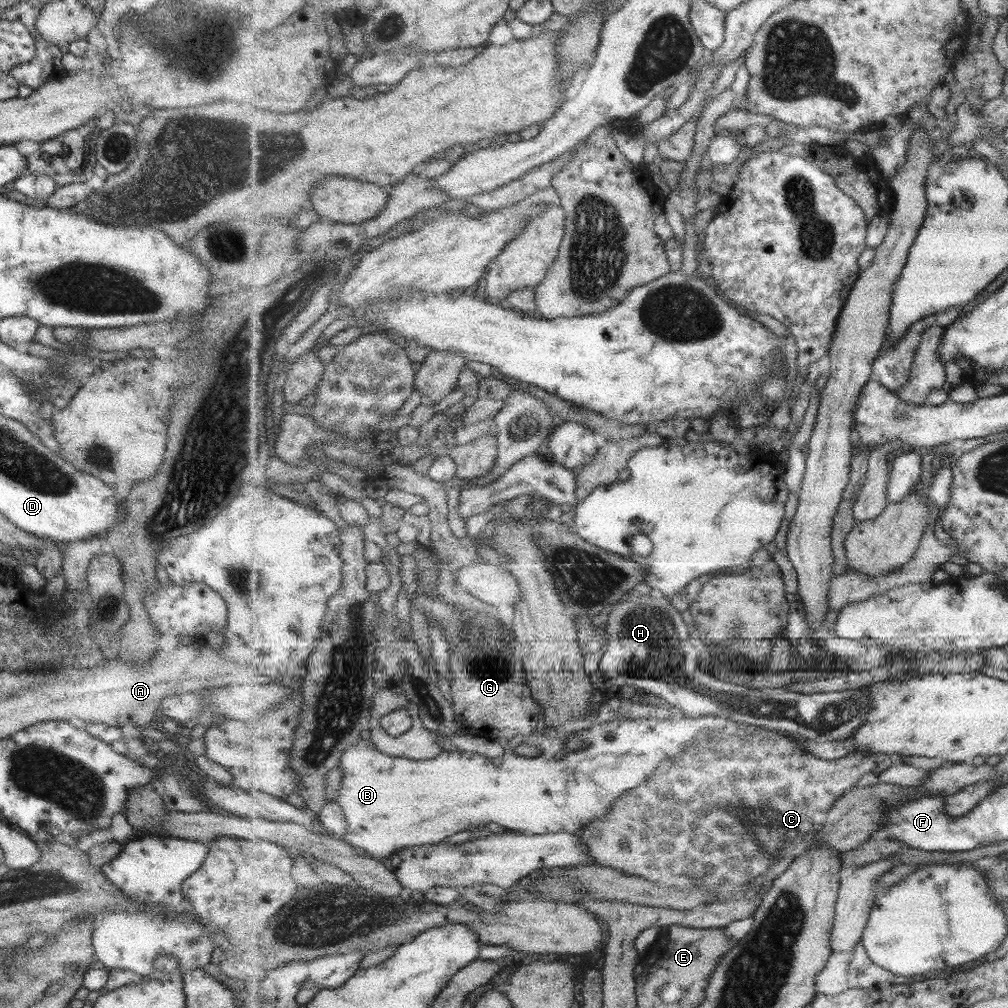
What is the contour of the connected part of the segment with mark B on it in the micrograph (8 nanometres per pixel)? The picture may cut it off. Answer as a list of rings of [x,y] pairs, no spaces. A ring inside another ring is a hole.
[[[709,716],[709,718],[680,718],[673,717],[667,719],[653,719],[653,718],[627,718],[615,719],[609,721],[608,723],[593,723],[590,726],[578,726],[575,731],[569,731],[569,733],[564,731],[556,731],[554,737],[547,737],[542,733],[533,733],[529,736],[519,735],[515,738],[509,739],[506,747],[505,754],[503,756],[503,761],[500,765],[495,766],[491,762],[491,758],[488,756],[477,754],[476,752],[469,751],[444,751],[435,758],[429,760],[419,760],[403,758],[391,754],[385,754],[383,751],[379,750],[372,739],[364,740],[359,739],[355,744],[352,744],[350,748],[344,752],[342,756],[342,761],[340,768],[343,770],[344,777],[341,781],[341,787],[337,792],[335,800],[342,806],[347,819],[347,834],[343,834],[341,837],[344,844],[352,849],[360,851],[362,854],[367,856],[375,857],[376,859],[387,860],[395,853],[400,850],[419,846],[419,845],[436,845],[444,842],[445,838],[453,836],[453,834],[459,834],[459,832],[465,832],[465,830],[476,832],[477,826],[485,826],[489,822],[495,822],[503,827],[507,831],[511,832],[526,832],[528,834],[549,834],[555,832],[567,831],[571,834],[579,833],[580,830],[590,822],[597,819],[602,819],[607,813],[611,812],[615,801],[623,794],[623,790],[629,790],[629,788],[635,788],[639,784],[643,784],[649,776],[651,776],[655,769],[666,759],[665,756],[679,756],[693,740],[699,732],[703,730],[725,730],[726,733],[739,734],[739,736],[746,737],[749,733],[762,733],[767,730],[763,726],[753,726],[751,724],[737,724],[737,722],[731,722],[727,718],[721,718],[719,716]],[[573,737],[581,737],[586,742],[586,748],[580,748],[579,750],[568,750],[566,748],[566,742]],[[520,744],[530,744],[531,746],[536,746],[540,748],[541,754],[536,757],[529,757],[519,755],[516,753],[516,748]]]

